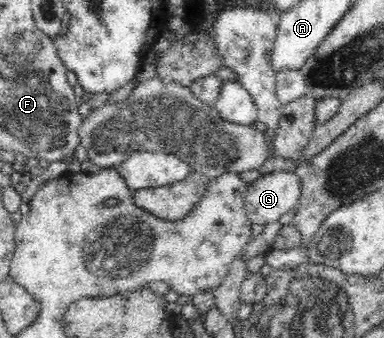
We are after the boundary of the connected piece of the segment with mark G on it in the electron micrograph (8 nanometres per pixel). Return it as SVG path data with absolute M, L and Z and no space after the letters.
M295 171L261 175L249 185L244 208L250 222L267 225L279 221L299 203L301 184Z

